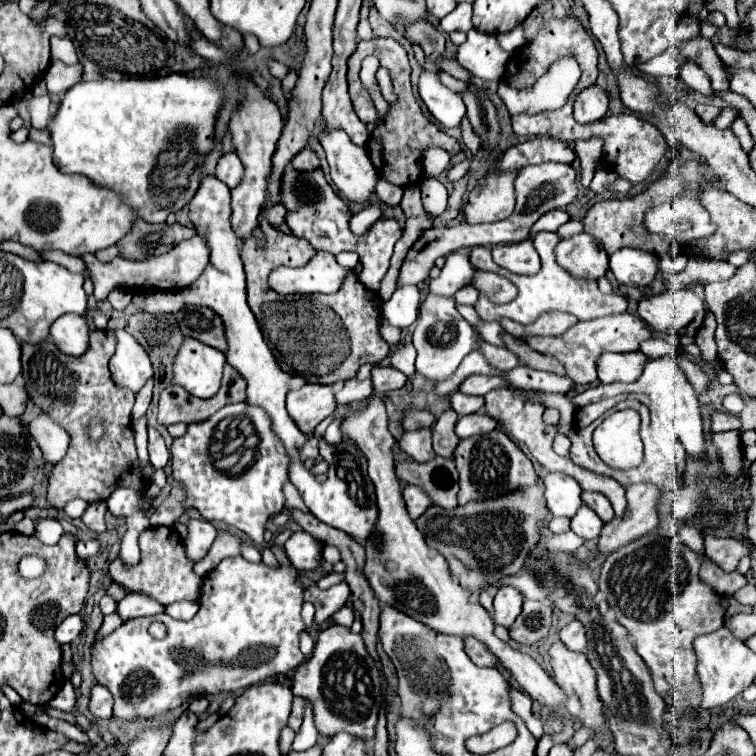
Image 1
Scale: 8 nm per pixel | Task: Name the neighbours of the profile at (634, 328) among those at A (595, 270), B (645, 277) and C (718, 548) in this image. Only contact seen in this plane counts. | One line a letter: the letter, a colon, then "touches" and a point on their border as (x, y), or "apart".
A: apart
B: apart
C: apart

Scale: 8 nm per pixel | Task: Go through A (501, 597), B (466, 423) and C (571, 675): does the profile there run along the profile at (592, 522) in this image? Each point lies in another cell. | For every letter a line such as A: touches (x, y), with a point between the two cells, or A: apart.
A: apart
B: apart
C: apart

